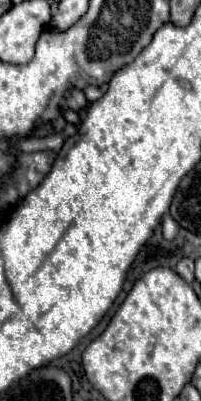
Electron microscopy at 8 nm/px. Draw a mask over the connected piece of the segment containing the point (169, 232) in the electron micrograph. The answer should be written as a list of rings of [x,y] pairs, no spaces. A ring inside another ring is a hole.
[[[167,213],[167,215],[163,215],[161,225],[163,225],[163,237],[171,241],[171,239],[177,235],[177,223],[175,223],[175,221],[173,221],[173,217]]]

